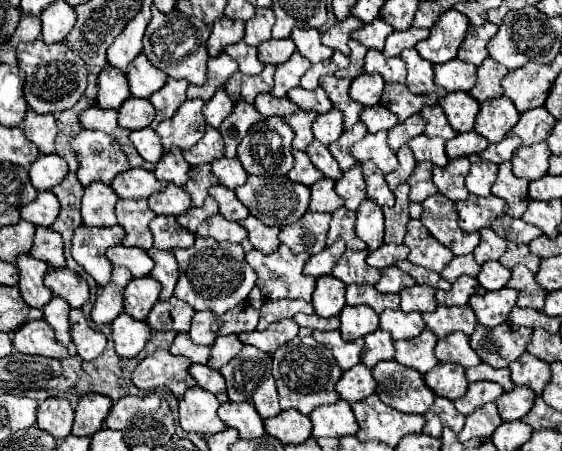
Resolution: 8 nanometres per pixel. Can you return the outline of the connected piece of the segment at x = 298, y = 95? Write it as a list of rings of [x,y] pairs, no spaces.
[[[295,87],[287,93],[287,97],[303,111],[315,111],[315,113],[329,113],[333,109],[329,97],[325,95],[325,91],[321,87],[317,87],[315,91],[307,91],[303,87]]]

